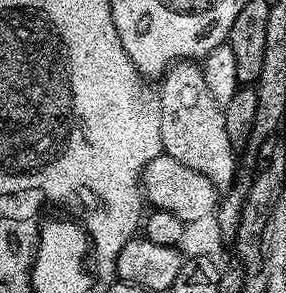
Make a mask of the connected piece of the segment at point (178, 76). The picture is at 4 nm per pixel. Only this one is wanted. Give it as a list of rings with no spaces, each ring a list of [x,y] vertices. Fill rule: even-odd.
[[[177,61],[171,65],[160,78],[156,93],[158,98],[158,114],[160,115],[160,139],[162,140],[162,152],[167,153],[172,159],[180,159],[184,167],[192,167],[200,175],[204,175],[219,191],[225,191],[234,184],[235,176],[240,164],[236,156],[236,146],[232,139],[228,139],[228,131],[224,127],[223,106],[212,99],[208,87],[204,84],[201,64],[194,61]]]

